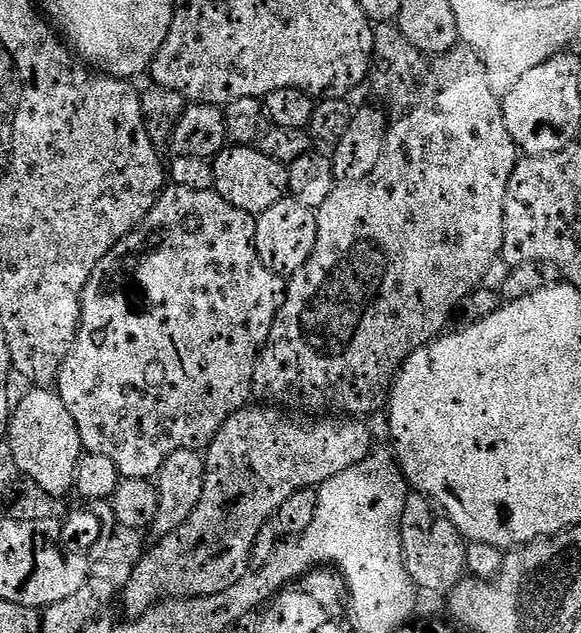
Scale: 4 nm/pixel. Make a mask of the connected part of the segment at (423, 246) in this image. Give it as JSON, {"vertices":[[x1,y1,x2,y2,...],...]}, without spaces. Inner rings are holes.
{"vertices":[[382,22,374,28,374,59,368,84,369,87,374,87,374,92,380,99,390,103,390,121,383,156,365,178,349,186,335,187,331,196,316,209,316,250,312,250,312,258,308,258,306,265,289,281,286,301,278,311,282,320,277,317,274,319,270,336,266,340,270,352,262,349,258,364,254,367,258,372,258,393,253,399,279,410,295,408,298,412,310,412,306,414,345,414,350,418,367,418,366,416,380,411,381,408,383,411,387,407,392,385,407,358,418,348,425,348,431,340,438,339,447,331,446,323,449,322,450,315,457,310,458,303,489,274,494,259,502,256,506,191,514,165,520,159,520,149,514,143,512,134,508,134,508,126,504,126,502,101,499,93,492,90,488,70,482,59,465,46,457,46,440,56,430,56,406,41,393,23]]}

